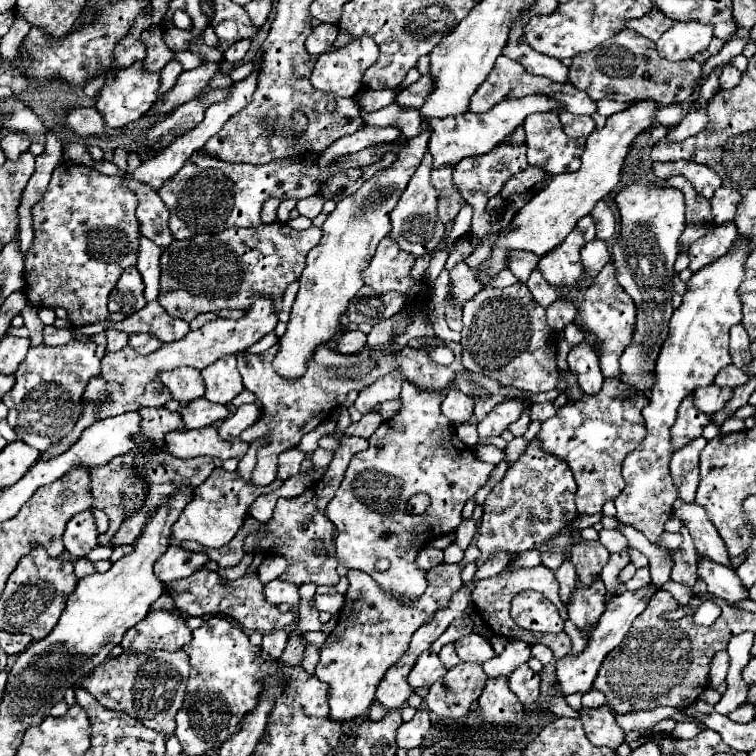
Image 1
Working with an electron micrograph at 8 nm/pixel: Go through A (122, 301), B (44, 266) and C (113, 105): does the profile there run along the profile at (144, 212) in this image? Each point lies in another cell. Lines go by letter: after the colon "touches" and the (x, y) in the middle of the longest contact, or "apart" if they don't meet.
A: apart
B: touches (136, 206)
C: apart

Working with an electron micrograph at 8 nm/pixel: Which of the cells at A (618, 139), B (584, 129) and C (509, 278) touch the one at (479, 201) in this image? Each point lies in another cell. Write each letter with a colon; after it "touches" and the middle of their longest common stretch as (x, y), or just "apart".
A: touches (489, 252)
B: apart
C: apart

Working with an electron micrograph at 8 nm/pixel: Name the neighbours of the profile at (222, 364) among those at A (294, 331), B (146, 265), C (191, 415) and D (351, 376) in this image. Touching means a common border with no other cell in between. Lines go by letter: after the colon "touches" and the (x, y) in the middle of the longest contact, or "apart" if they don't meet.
A: apart
B: apart
C: touches (213, 402)
D: touches (239, 372)

